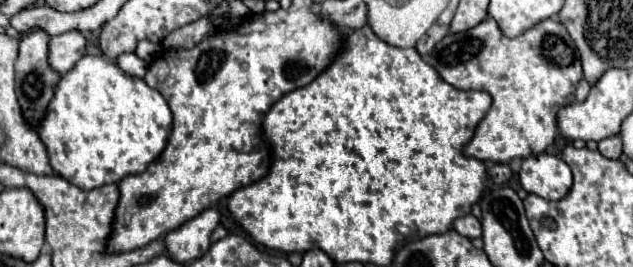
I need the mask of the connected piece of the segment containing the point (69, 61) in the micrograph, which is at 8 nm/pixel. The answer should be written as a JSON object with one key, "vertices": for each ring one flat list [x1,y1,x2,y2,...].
{"vertices":[[68,31,50,39,50,65,58,73,70,71,86,55,86,37,80,31]]}

